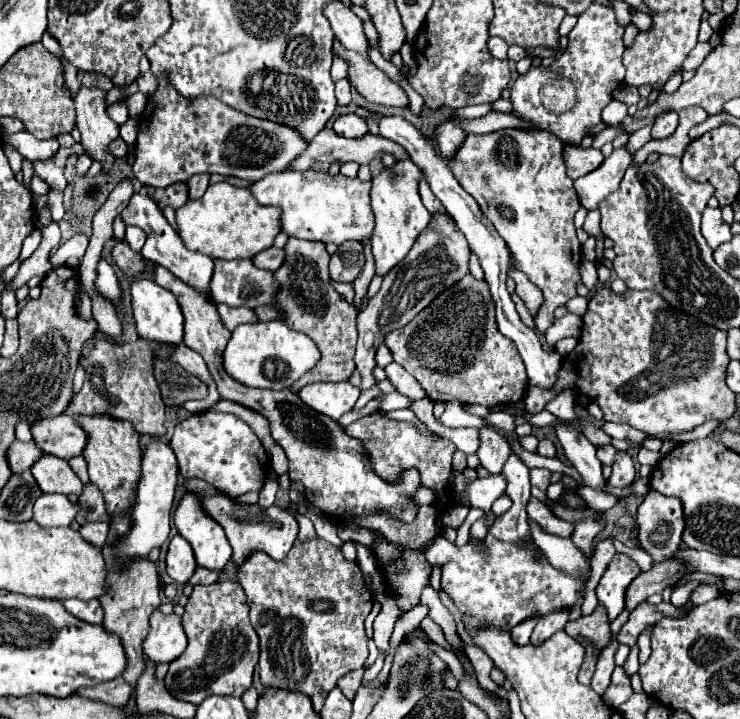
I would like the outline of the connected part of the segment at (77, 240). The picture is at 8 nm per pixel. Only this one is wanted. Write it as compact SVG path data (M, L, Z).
M73 235L65 245L61 245L55 253L49 255L49 263L53 267L59 267L59 265L65 265L65 261L69 257L77 257L77 259L83 259L85 255L85 249L87 249L87 243L89 239L85 235Z

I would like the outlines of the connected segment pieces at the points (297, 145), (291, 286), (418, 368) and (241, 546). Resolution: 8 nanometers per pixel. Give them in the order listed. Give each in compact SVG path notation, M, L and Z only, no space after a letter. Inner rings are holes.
M157 75L157 91L149 97L147 107L143 111L143 117L139 121L139 133L135 143L135 163L133 173L135 177L149 187L169 187L179 181L189 181L189 177L197 173L219 173L219 175L231 175L247 181L259 181L267 173L283 171L307 143L299 139L297 131L291 131L289 127L283 127L279 123L263 121L251 115L245 115L223 101L209 97L209 95L197 95L195 99L187 99L171 85L167 75Z
M289 237L285 245L287 259L279 271L275 271L275 279L281 283L281 289L277 293L277 307L257 307L255 313L259 321L271 321L281 319L291 329L301 331L309 335L315 345L321 351L319 363L303 375L297 383L291 385L291 391L297 393L303 385L315 383L315 381L347 381L349 375L355 369L353 355L355 355L355 343L357 343L357 327L355 317L357 311L351 307L351 303L343 301L341 295L329 285L329 253L325 251L323 243L315 241L303 241ZM279 307L285 311L285 315L279 315Z
M465 275L439 293L403 329L385 337L395 363L409 371L433 401L477 403L483 407L519 403L527 395L527 373L511 339L499 333L495 303L485 281Z
M195 493L195 495L201 501L201 509L225 529L225 535L233 547L231 559L235 563L235 569L239 569L247 561L247 557L257 551L267 553L275 561L281 561L281 559L285 559L287 551L293 547L293 541L297 539L299 529L297 529L295 517L287 509L281 509L277 505L261 509L257 503L255 505L237 503L235 499L231 499L231 497L227 499L225 495L213 495L213 497L201 495L201 493Z

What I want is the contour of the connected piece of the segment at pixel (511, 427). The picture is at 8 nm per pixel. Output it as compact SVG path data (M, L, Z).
M491 413L487 419L491 423L495 423L497 427L503 427L505 431L515 435L515 417L513 415L509 415L509 413Z

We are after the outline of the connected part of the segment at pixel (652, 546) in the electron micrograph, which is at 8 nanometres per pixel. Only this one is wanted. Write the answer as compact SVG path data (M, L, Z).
M651 491L639 505L635 521L637 543L651 555L653 563L661 563L675 555L685 527L679 499L655 495Z

